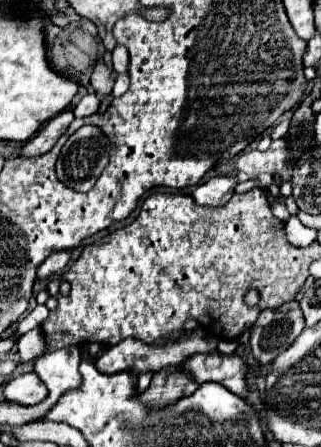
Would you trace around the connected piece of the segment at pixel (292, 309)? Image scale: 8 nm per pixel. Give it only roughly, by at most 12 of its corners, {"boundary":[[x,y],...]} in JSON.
{"boundary":[[296,300],[262,310],[250,328],[250,350],[264,366],[304,330]]}

